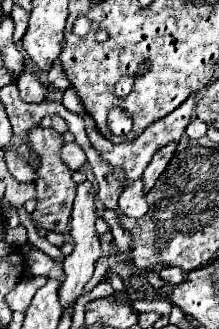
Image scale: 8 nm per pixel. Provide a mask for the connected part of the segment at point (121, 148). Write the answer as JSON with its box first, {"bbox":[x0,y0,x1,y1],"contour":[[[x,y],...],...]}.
{"bbox":[63,87,197,189],"contour":[[[67,87],[67,89],[65,89],[65,93],[63,93],[63,105],[65,105],[65,109],[69,109],[71,113],[83,115],[83,119],[85,119],[85,129],[87,129],[87,135],[89,135],[91,145],[101,153],[101,157],[103,157],[111,167],[117,167],[117,169],[123,171],[123,175],[125,175],[123,189],[125,189],[125,187],[129,187],[129,183],[133,183],[133,181],[137,181],[137,179],[141,177],[141,173],[145,171],[147,163],[151,161],[151,155],[155,155],[155,151],[159,151],[159,147],[181,139],[181,135],[185,133],[187,123],[191,121],[191,113],[193,113],[193,107],[195,107],[195,97],[197,97],[197,93],[191,93],[175,111],[171,111],[171,115],[159,119],[157,123],[151,123],[151,127],[147,127],[147,131],[143,131],[143,135],[139,135],[139,139],[133,139],[131,143],[119,143],[119,145],[111,143],[109,139],[105,139],[105,137],[97,131],[95,121],[85,113],[85,109],[83,109],[83,105],[81,105],[77,93],[73,91],[73,87]]]}

